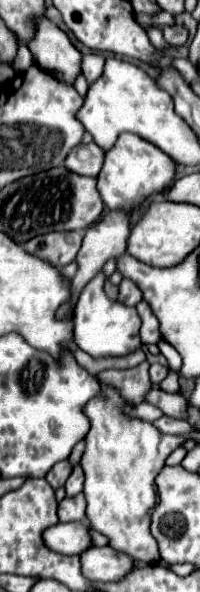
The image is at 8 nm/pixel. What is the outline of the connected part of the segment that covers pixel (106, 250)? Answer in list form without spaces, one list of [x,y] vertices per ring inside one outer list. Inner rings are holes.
[[[108,211],[94,227],[88,227],[88,231],[86,231],[86,235],[84,235],[84,241],[82,241],[82,247],[80,247],[78,257],[76,257],[78,271],[76,271],[76,275],[70,279],[70,301],[64,303],[64,305],[56,311],[56,319],[68,319],[70,313],[74,313],[78,295],[80,295],[80,291],[84,289],[84,285],[100,273],[102,265],[104,265],[110,257],[120,257],[122,253],[126,253],[126,239],[128,239],[128,235],[130,235],[130,217],[128,217],[128,213],[112,213],[112,211]]]

